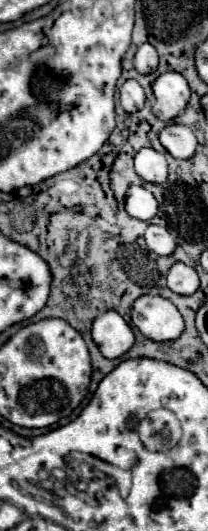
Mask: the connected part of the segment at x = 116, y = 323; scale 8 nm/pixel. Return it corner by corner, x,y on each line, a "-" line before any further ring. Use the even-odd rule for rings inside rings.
106,311
92,325
92,339
106,359
118,359
134,345
134,333
122,315

